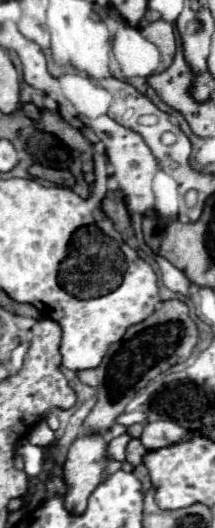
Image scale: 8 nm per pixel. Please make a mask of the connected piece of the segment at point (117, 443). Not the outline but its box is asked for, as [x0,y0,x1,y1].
[108,433,130,461]

